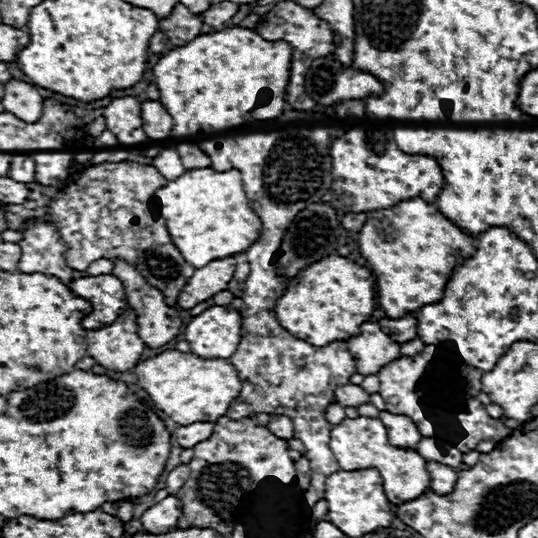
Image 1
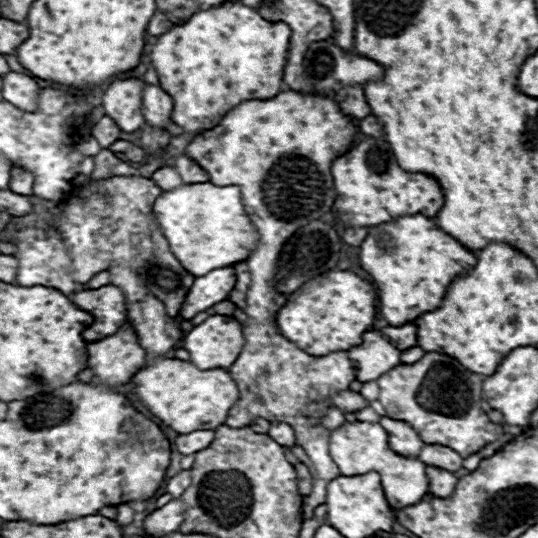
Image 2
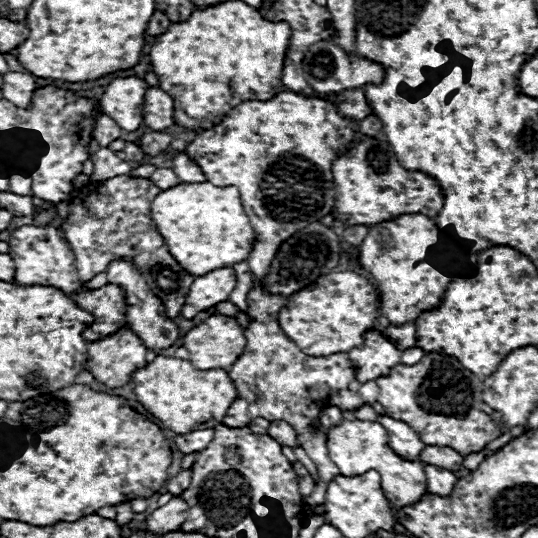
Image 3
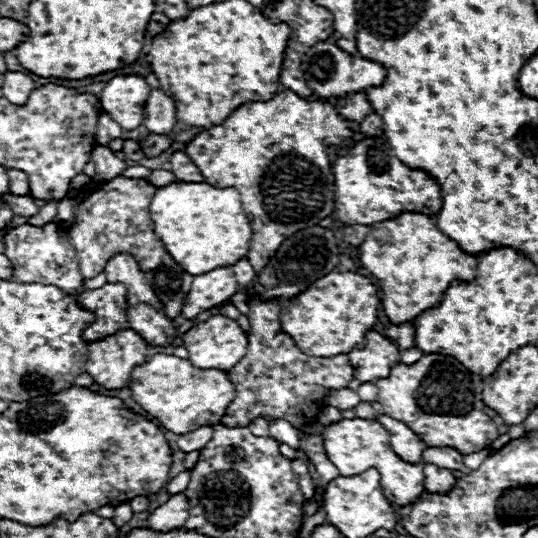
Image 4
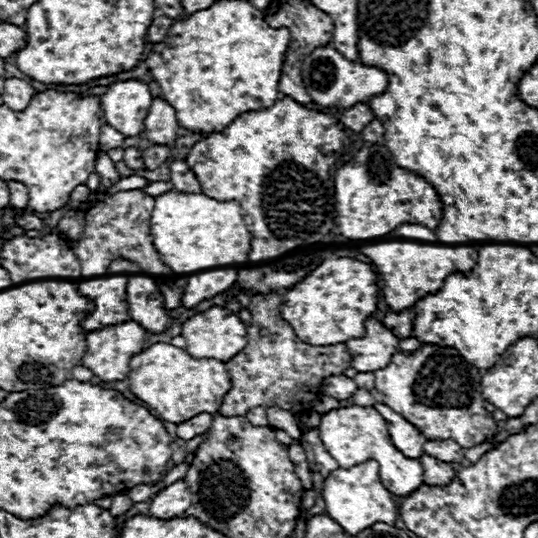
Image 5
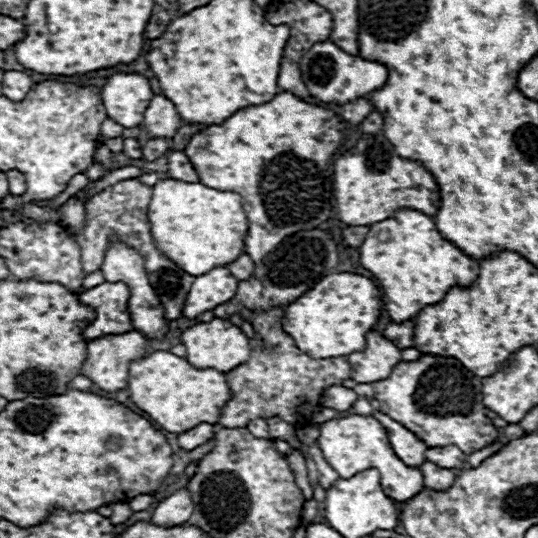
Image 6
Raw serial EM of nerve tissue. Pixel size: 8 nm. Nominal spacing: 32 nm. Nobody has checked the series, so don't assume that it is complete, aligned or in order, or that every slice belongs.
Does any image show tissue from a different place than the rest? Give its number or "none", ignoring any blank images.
none

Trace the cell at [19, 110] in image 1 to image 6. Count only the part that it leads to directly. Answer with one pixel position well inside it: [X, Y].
[15, 84]

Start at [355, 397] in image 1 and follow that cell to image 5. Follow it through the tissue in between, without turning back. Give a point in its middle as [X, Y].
[341, 389]

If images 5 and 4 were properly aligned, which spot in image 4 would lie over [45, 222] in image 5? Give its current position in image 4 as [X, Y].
[44, 210]

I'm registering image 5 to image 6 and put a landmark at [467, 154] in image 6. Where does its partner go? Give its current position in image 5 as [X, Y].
[468, 164]

